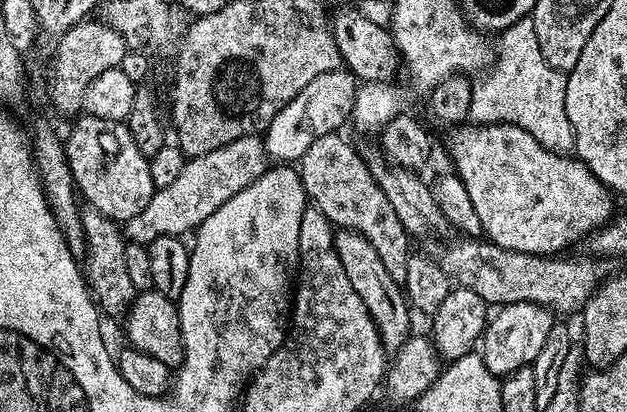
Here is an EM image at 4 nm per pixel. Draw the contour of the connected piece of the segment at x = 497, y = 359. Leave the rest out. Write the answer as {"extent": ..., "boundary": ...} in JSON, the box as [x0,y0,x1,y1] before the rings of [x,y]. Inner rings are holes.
{"extent":[480,304,556,378],"boundary":[[[508,304],[495,312],[498,313],[489,317],[486,331],[482,334],[480,355],[484,366],[488,366],[493,376],[509,378],[515,372],[529,369],[533,365],[540,350],[544,350],[546,339],[556,320],[547,309],[538,304]]]}

